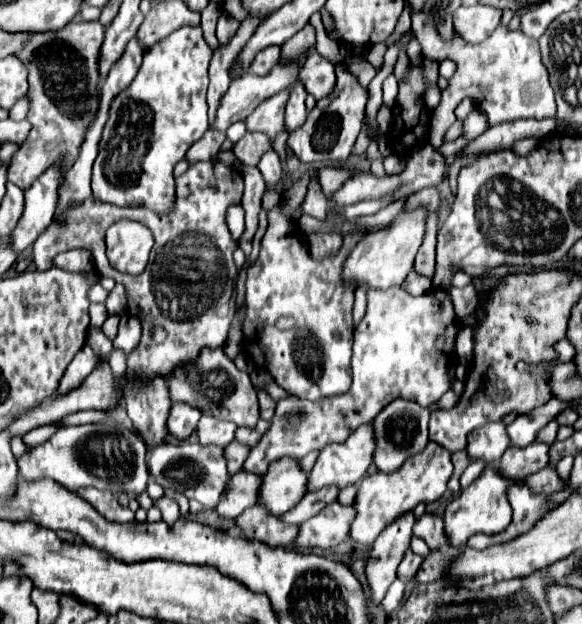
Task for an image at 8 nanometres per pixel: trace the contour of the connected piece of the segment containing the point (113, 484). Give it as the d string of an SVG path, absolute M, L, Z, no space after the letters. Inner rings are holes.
M85 424L59 428L49 440L33 446L25 456L17 458L19 476L23 480L57 480L63 488L77 490L93 486L99 490L141 494L147 488L147 446L139 434L119 424Z

